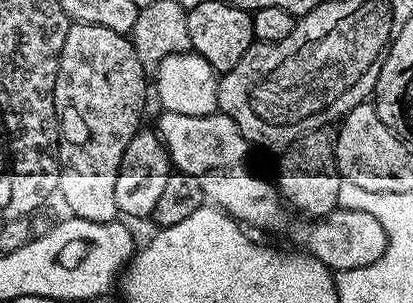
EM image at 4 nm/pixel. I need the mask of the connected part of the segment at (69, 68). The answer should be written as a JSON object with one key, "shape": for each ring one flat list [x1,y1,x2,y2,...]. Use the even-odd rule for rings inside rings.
{"shape":[[74,22,71,30,65,35,65,47,61,47,59,56,59,70,57,71,57,83,55,84,55,112,59,115,59,191,58,196,63,197,65,204,71,208,70,212,81,219,89,219,93,223,105,223,116,220,120,216,117,207,117,171,121,167,121,159,125,155,125,147,129,147,129,139,138,133,141,128,139,120,143,117,143,108,147,105,147,93,149,97,149,77,148,70,137,59,137,51,133,47,130,36,109,31,109,27,104,25,94,25,93,23]]}

